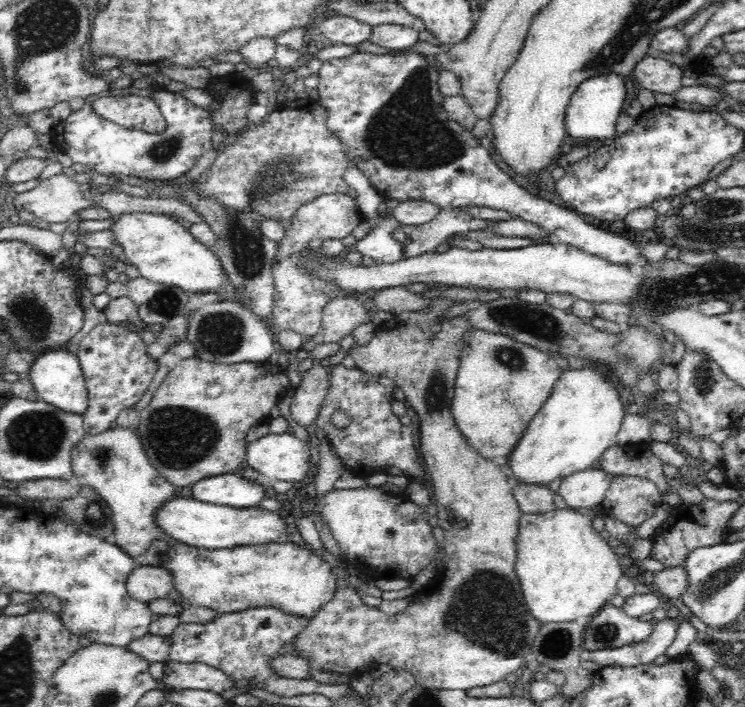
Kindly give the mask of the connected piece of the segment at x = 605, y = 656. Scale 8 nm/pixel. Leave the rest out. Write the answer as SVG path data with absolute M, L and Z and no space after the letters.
M685 615L679 618L665 618L656 621L653 631L645 641L627 644L620 648L605 648L604 650L580 651L581 660L597 662L600 666L638 666L639 664L652 663L655 658L665 654L666 648L676 640L678 628L685 619Z

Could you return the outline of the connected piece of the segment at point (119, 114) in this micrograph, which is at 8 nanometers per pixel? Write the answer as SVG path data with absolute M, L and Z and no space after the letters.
M149 95L102 96L93 108L102 118L132 130L160 133L166 128L163 114Z

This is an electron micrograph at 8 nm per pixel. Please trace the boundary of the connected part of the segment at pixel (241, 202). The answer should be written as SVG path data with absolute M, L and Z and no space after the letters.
M300 98L285 101L275 109L264 124L254 124L254 128L244 128L232 144L224 144L214 162L196 180L194 189L200 197L216 197L220 203L235 211L258 212L264 219L274 219L289 224L297 210L308 202L326 193L347 193L349 186L344 180L344 171L355 166L344 153L343 145L327 129L326 110L319 106L318 100Z

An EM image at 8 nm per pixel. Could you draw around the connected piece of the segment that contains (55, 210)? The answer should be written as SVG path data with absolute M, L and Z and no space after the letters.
M59 173L40 181L32 190L12 195L12 199L16 212L30 211L38 220L54 224L96 206L92 200L86 200L82 190L71 176Z

